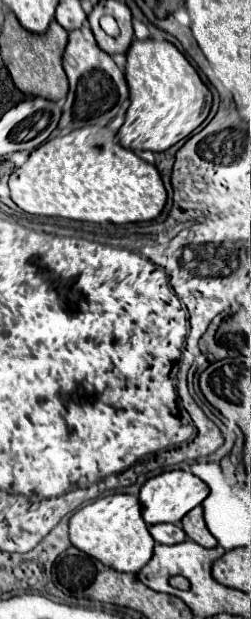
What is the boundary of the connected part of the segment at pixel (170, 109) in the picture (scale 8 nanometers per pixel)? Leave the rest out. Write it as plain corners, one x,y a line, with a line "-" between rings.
132,41
128,49
126,81
130,89
130,107
126,121
118,131
126,149
166,151
174,143
186,139
210,113
212,93
202,83
196,69
170,41

